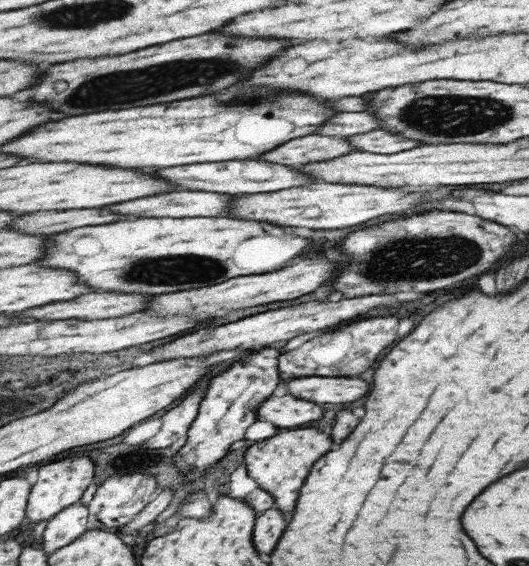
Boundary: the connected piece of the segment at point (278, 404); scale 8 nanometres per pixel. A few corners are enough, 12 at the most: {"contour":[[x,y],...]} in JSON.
{"contour":[[285,395],[267,399],[259,419],[293,430],[321,421],[319,403]]}

